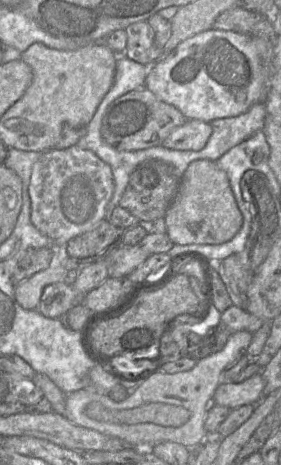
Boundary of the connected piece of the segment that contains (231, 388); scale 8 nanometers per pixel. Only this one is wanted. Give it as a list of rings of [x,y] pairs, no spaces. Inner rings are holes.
[[[262,373],[243,382],[222,382],[213,396],[213,403],[233,410],[243,405],[256,405],[263,398],[265,381]]]

